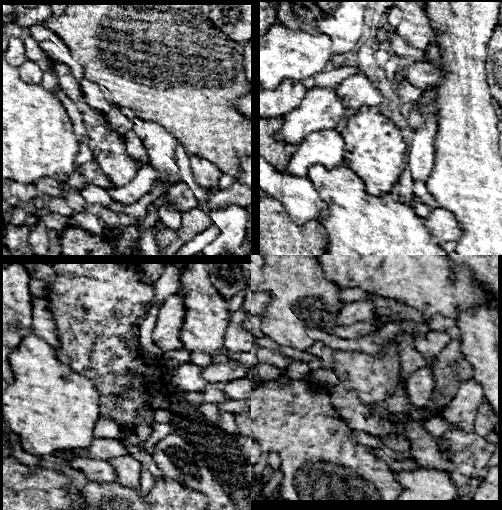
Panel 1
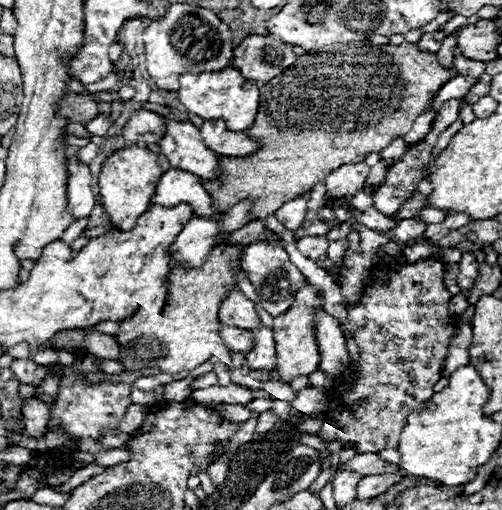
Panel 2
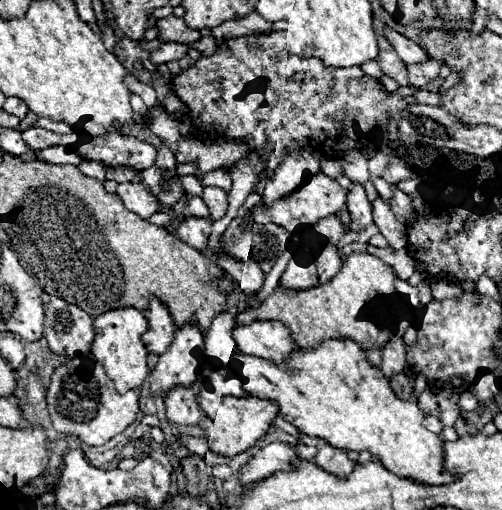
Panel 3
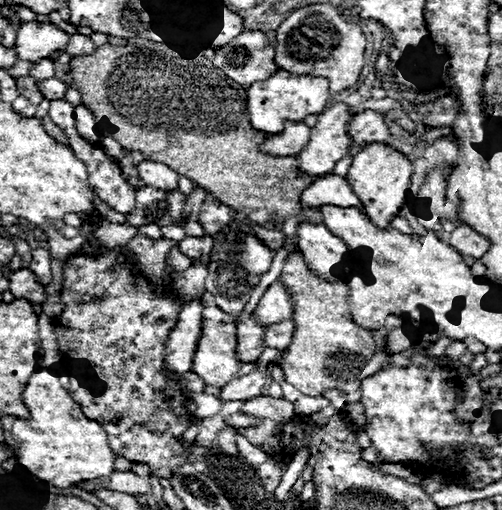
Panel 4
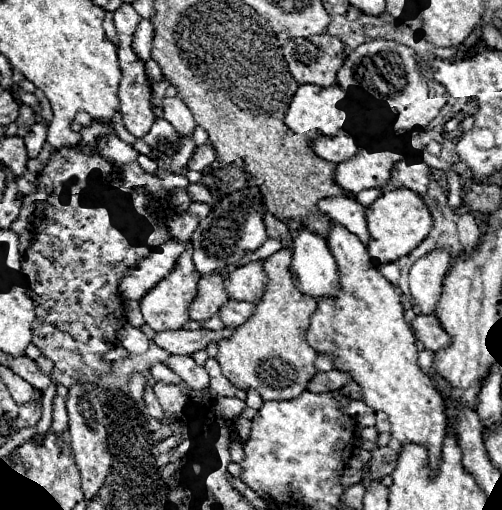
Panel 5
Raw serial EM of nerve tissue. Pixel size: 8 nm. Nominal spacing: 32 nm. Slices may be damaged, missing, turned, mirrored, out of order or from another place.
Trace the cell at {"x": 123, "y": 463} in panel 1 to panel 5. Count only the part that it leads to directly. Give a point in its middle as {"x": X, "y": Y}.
{"x": 31, "y": 415}

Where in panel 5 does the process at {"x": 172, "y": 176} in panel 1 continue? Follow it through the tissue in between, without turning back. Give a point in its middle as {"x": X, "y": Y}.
{"x": 176, "y": 112}

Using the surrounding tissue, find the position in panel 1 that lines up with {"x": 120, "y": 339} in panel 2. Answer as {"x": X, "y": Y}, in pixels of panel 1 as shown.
{"x": 342, "y": 303}

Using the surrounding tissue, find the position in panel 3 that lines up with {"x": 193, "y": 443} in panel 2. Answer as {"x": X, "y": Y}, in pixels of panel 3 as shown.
{"x": 443, "y": 227}

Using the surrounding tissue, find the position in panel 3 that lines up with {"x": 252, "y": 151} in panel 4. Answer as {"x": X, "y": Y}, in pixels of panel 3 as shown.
{"x": 154, "y": 295}

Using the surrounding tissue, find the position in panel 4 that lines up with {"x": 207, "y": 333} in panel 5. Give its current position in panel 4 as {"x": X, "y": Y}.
{"x": 267, "y": 365}

